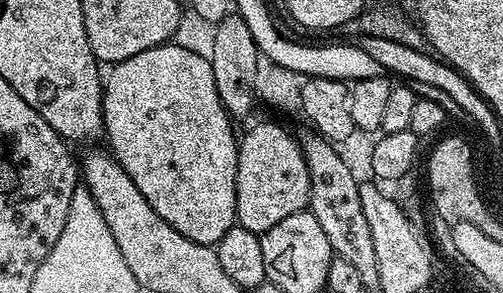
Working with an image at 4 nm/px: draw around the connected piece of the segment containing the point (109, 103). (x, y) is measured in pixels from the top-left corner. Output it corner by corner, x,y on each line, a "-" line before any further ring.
165,43
158,47
150,47
150,51
138,51
138,55
130,55
130,59
117,61
111,66
112,74
107,74
103,82
104,87
104,132
103,136
108,137
107,148
113,157
116,158
122,168
125,169
136,187
146,197
154,211
170,223
174,230
181,232
186,239
193,240
196,244
204,244
215,247
230,231
230,227
236,224
236,168
238,167
238,133
232,130
233,118
228,116
224,109
222,99
218,95
218,87
214,87
214,71
211,61
207,61
201,55
188,51
185,47
175,43

